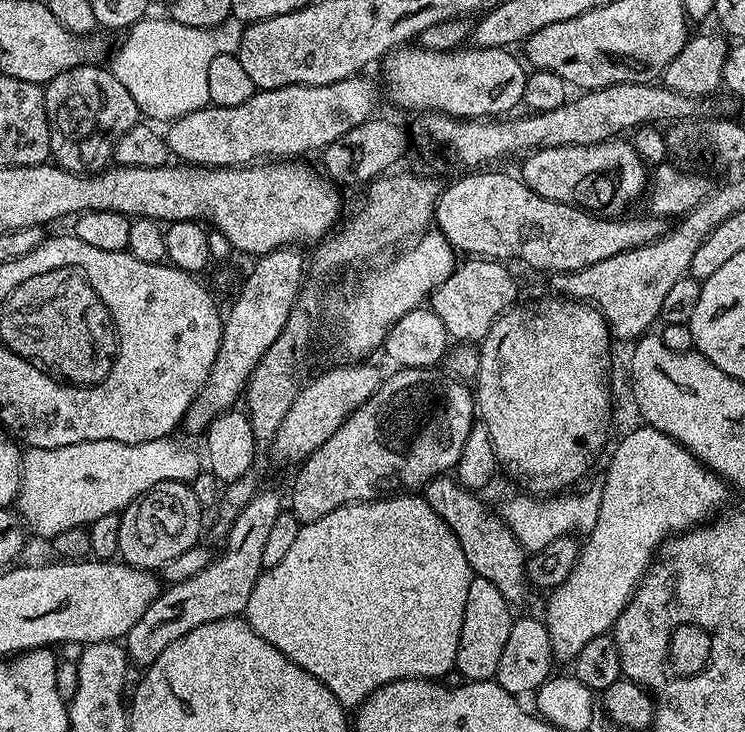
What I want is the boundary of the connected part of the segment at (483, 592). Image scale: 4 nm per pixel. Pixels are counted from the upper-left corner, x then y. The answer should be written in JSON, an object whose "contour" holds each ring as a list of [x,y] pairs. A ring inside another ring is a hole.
{"contour":[[[473,575],[470,591],[466,593],[466,614],[462,614],[462,634],[458,638],[455,667],[467,681],[495,677],[514,619],[514,613],[508,608],[511,608],[510,602],[500,593],[498,586],[494,586],[494,582],[486,582],[486,578]]]}

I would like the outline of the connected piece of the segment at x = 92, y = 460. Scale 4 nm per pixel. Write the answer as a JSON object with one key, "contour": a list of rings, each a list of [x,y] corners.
{"contour":[[[176,439],[141,444],[99,440],[57,448],[28,448],[20,462],[20,492],[14,501],[21,521],[38,535],[51,538],[62,534],[62,530],[83,528],[96,519],[123,513],[158,482],[191,482],[202,471],[201,453]]]}

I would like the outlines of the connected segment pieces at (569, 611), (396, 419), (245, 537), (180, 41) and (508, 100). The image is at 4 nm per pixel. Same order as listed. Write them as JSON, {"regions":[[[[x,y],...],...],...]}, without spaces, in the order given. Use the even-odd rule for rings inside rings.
{"regions":[[[[639,427],[626,433],[621,438],[620,445],[613,450],[608,473],[603,473],[602,476],[605,489],[602,491],[597,524],[587,533],[574,570],[570,570],[562,586],[551,589],[548,609],[542,613],[544,625],[552,639],[552,654],[557,661],[575,660],[578,650],[582,650],[582,646],[586,646],[590,638],[611,633],[616,626],[616,619],[631,602],[641,578],[652,567],[657,548],[668,537],[687,532],[689,528],[713,519],[728,500],[729,485],[695,456],[690,455],[678,441],[656,428]]],[[[400,368],[393,376],[385,375],[378,390],[374,390],[374,394],[370,394],[370,398],[366,398],[366,402],[362,402],[362,406],[358,406],[358,410],[330,434],[330,438],[326,438],[326,442],[295,469],[290,505],[292,515],[301,525],[306,525],[318,522],[318,518],[326,518],[326,514],[347,504],[363,504],[405,490],[423,489],[436,476],[455,469],[477,412],[473,389],[436,368]]],[[[261,490],[256,497],[230,522],[232,528],[228,532],[228,541],[224,544],[224,553],[217,555],[194,578],[186,578],[186,582],[167,585],[159,598],[150,602],[150,610],[130,626],[126,637],[128,659],[140,670],[147,670],[150,665],[174,642],[178,642],[190,630],[198,626],[206,626],[206,622],[218,622],[231,616],[240,616],[246,602],[250,602],[250,594],[258,582],[262,566],[262,549],[266,546],[274,518],[282,511],[280,496],[276,492]]],[[[145,18],[136,23],[133,28],[127,29],[126,35],[123,37],[125,40],[121,42],[120,49],[113,54],[112,61],[110,61],[114,78],[118,78],[118,82],[122,82],[122,86],[126,86],[126,90],[130,90],[130,98],[134,98],[141,113],[152,122],[160,122],[156,120],[171,122],[199,108],[209,107],[210,61],[218,58],[218,54],[239,53],[240,39],[245,25],[235,18],[222,22],[217,28],[182,26],[182,22],[174,22],[171,18],[152,19]]],[[[401,46],[382,60],[384,88],[390,103],[417,108],[415,111],[420,114],[443,112],[457,118],[500,118],[522,104],[526,68],[512,54],[507,48],[461,46],[453,52],[440,52],[436,48]]]]}

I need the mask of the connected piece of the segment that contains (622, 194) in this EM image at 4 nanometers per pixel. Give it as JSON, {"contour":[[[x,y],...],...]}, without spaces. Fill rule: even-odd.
{"contour":[[[624,138],[603,140],[590,146],[558,146],[557,148],[537,148],[535,152],[523,157],[524,165],[518,169],[518,175],[534,194],[550,198],[554,202],[574,204],[593,214],[620,214],[636,199],[645,195],[650,184],[650,172],[644,159],[637,154],[634,146]]]}

